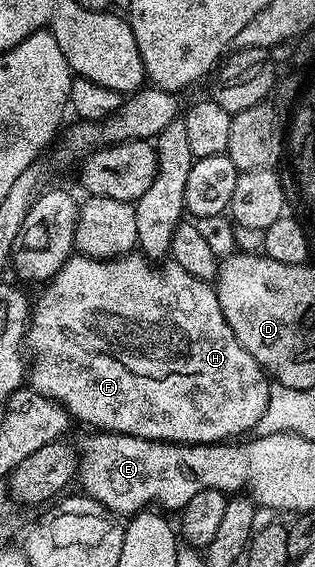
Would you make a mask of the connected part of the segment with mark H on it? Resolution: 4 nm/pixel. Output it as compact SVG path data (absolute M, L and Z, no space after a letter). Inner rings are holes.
M130 252L121 254L117 258L84 258L82 256L71 256L64 263L55 275L42 287L43 290L39 294L39 299L34 299L33 305L29 310L29 321L27 330L33 330L31 322L37 322L37 326L49 326L49 320L53 320L55 324L69 328L73 332L77 332L81 338L85 338L85 342L97 350L109 352L119 356L127 366L131 368L141 368L143 364L143 372L147 370L149 376L163 376L163 420L159 420L157 424L149 424L149 426L133 426L127 428L127 434L134 438L144 438L150 442L169 442L172 444L223 444L228 440L238 439L246 430L254 431L258 427L261 416L265 412L265 404L269 404L269 388L272 383L269 381L268 375L262 366L257 364L257 360L253 360L253 356L249 356L249 352L245 352L241 348L241 344L233 336L233 332L229 328L229 324L225 320L221 312L221 306L215 296L215 291L208 281L203 281L189 272L179 267L175 262L168 261L167 266L163 266L160 270L154 270L152 263L144 258L142 253Z

